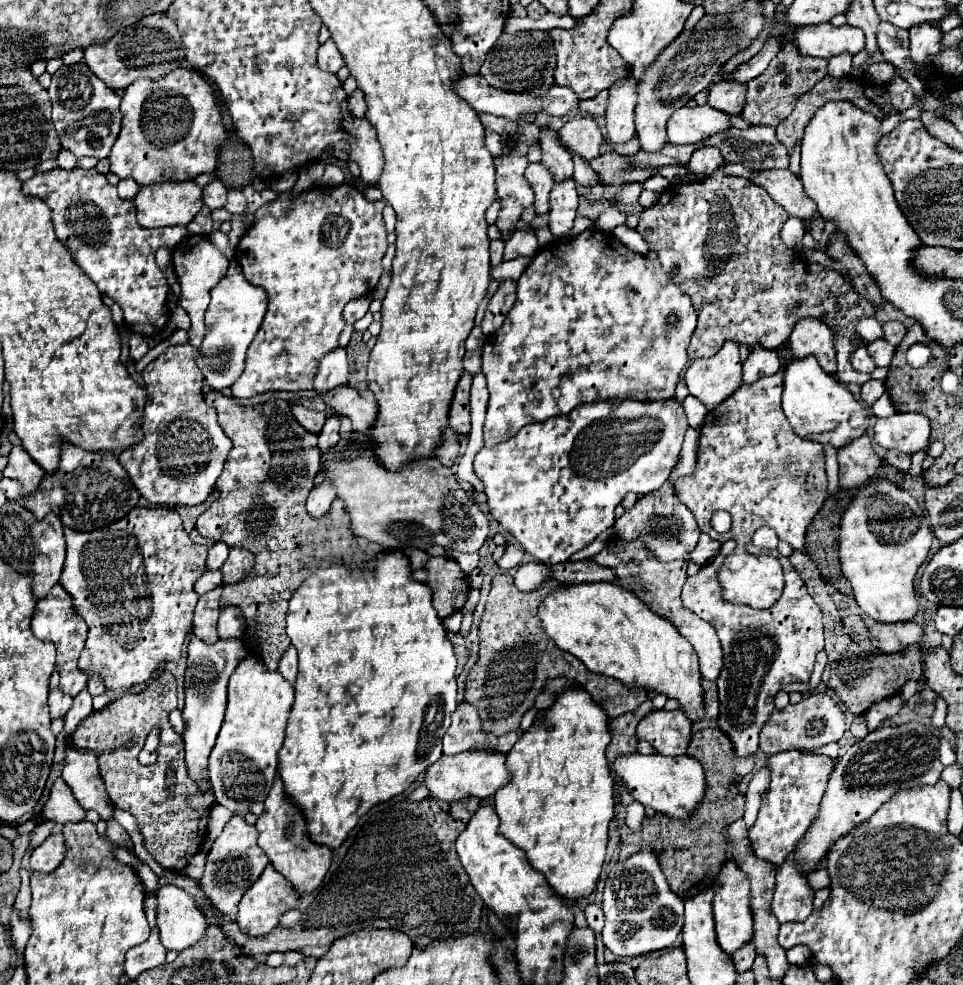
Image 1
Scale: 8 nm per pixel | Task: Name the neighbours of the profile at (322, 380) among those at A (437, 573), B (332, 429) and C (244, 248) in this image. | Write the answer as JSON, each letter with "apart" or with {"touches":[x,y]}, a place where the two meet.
{"A":"apart","B":"apart","C":{"touches":[318,365]}}

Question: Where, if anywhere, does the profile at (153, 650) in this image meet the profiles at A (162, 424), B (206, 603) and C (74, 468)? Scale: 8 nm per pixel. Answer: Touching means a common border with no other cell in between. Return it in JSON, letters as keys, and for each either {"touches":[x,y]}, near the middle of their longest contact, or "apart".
{"A":{"touches":[166,505]},"B":{"touches":[194,611]},"C":{"touches":[99,528]}}

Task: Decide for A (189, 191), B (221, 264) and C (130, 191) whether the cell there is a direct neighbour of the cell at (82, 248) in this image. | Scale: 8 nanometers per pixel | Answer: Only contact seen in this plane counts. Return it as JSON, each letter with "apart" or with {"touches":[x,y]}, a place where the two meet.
{"A":{"touches":[152,227]},"B":{"touches":[180,241]},"C":{"touches":[120,197]}}

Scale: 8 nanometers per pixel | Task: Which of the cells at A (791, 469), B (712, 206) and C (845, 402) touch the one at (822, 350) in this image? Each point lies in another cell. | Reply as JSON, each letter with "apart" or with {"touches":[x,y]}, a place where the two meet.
{"A":"apart","B":{"touches":[830,330]},"C":{"touches":[817,363]}}

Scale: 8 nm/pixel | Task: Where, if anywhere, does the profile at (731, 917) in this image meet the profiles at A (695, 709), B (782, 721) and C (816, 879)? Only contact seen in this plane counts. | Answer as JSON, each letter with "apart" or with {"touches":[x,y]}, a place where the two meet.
{"A":"apart","B":"apart","C":"apart"}

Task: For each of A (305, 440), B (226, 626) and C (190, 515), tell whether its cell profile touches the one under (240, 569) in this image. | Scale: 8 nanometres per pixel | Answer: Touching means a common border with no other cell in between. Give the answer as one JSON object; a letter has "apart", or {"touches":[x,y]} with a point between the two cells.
{"A":{"touches":[253,555]},"B":"apart","C":"apart"}

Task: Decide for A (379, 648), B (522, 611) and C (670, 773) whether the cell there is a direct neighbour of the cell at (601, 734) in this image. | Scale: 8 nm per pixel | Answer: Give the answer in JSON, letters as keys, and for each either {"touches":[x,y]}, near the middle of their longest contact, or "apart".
{"A":"apart","B":{"touches":[594,702]},"C":{"touches":[609,773]}}

